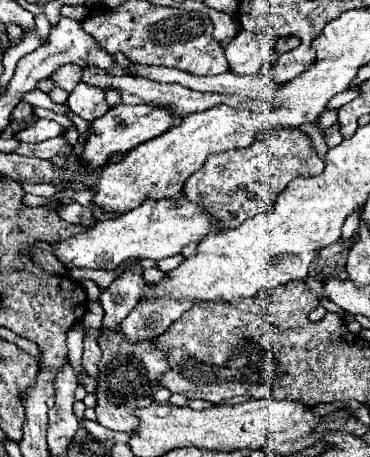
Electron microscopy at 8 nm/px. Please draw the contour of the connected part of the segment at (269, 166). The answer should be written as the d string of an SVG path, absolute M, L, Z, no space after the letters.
M276 128L272 132L266 132L264 136L258 136L256 144L250 144L248 148L227 150L208 156L204 162L204 168L194 172L186 180L186 184L182 188L182 196L192 200L194 204L204 204L204 208L208 208L208 212L212 212L212 216L216 216L216 220L220 218L220 224L224 224L224 228L220 228L220 232L224 232L224 230L238 226L240 222L244 222L248 218L254 218L256 214L274 210L274 202L276 202L278 194L288 186L290 180L294 180L298 176L316 176L322 170L324 170L324 162L316 156L316 152L310 148L310 140L304 140L304 134L300 130Z

